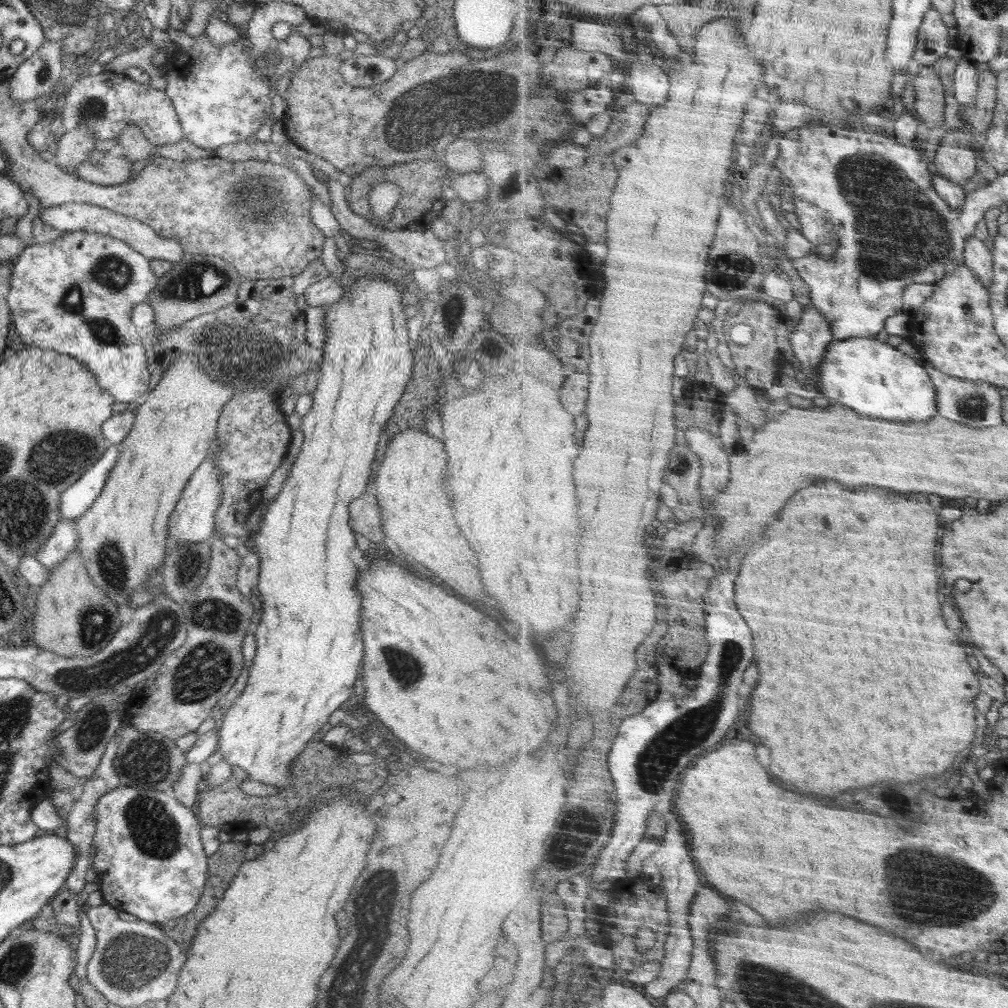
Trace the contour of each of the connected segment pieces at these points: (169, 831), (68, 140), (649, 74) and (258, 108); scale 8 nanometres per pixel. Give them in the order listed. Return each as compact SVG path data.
M120 785L116 790L110 790L110 792L106 792L104 796L98 798L98 802L96 802L96 806L94 806L94 820L96 834L93 840L96 853L93 861L97 872L98 885L100 886L99 891L104 902L112 905L117 911L128 912L128 914L133 914L136 918L145 920L146 922L158 922L162 925L172 919L180 921L186 913L194 910L194 906L198 904L198 900L200 900L200 896L202 896L202 892L204 892L208 872L208 856L205 853L200 834L202 824L194 813L194 809L186 808L186 806L177 798L174 798L172 794L169 795L165 792L158 792L158 790L140 790L140 792L138 792L138 790L134 790L134 788Z
M79 126L74 131L66 132L58 142L58 150L53 154L53 161L64 171L76 173L77 166L89 158L96 148L96 138L91 128Z
M637 60L630 66L632 66L630 87L637 100L651 109L664 106L670 100L670 92L672 92L668 74L654 61Z
M202 34L196 37L194 48L189 51L182 50L177 44L169 50L169 59L163 66L167 84L165 90L174 105L178 116L183 138L188 139L198 147L217 149L232 143L241 143L251 134L256 134L264 119L272 118L272 99L269 96L270 74L263 69L260 62L258 66L248 61L248 50L236 40L228 45L216 47L207 40L208 36Z

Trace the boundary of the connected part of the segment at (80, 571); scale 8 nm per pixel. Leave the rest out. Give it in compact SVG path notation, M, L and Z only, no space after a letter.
M77 549L50 570L48 582L36 596L36 613L26 622L32 644L66 658L94 656L112 640L121 624L118 607L92 582Z

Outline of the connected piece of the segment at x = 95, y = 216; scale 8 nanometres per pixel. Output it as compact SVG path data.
M64 203L46 207L42 210L39 217L45 224L48 224L58 233L61 231L88 231L91 233L110 235L126 242L128 246L136 249L136 251L147 256L149 259L166 260L176 263L180 262L186 255L185 250L176 240L164 238L163 236L155 234L155 230L147 224L94 204Z

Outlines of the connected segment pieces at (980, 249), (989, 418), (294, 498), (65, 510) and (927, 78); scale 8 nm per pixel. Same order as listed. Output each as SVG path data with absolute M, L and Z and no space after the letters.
M974 236L968 240L965 255L967 256L967 266L976 276L980 276L980 280L990 290L990 286L994 284L994 278L996 278L994 253L988 249L984 240Z
M906 340L900 344L898 348L902 352L914 357L928 369L928 372L931 372L932 380L935 381L936 389L938 389L939 392L939 414L977 429L985 429L990 426L998 427L1000 424L1005 423L1003 405L1005 396L1002 396L998 385L994 385L994 383L988 381L966 380L950 376L945 372L940 372L934 364L930 364L930 362L926 364L926 362L924 362L926 356L924 356L924 358L920 356L921 349L916 346L914 342Z
M354 278L344 282L346 287L344 298L334 302L334 304L324 305L324 323L328 329L328 336L324 340L324 356L322 356L322 364L317 369L322 375L316 390L313 393L313 403L310 411L302 416L301 429L304 433L304 441L301 446L300 453L294 461L287 479L283 484L282 491L273 500L264 504L262 523L257 528L256 534L251 536L250 546L258 553L260 557L260 570L258 574L257 590L260 590L260 600L262 602L261 611L258 614L257 622L252 630L256 636L256 654L253 659L253 665L249 668L248 683L238 698L228 705L223 712L222 724L218 731L218 750L222 754L222 758L230 765L236 765L242 768L252 780L256 782L268 784L268 786L276 786L278 789L286 788L292 779L290 779L290 766L296 756L300 755L303 748L312 740L314 733L318 732L324 724L328 722L328 717L338 710L344 701L350 700L352 694L352 686L358 678L358 668L364 656L362 650L362 640L358 634L358 626L360 626L360 596L358 588L356 588L356 577L358 577L358 568L350 558L350 550L356 546L354 532L350 529L348 518L350 504L365 492L365 487L371 473L372 461L376 457L376 450L380 440L380 431L382 425L388 422L392 416L394 407L402 393L404 393L406 385L410 382L414 368L414 358L410 360L410 346L408 346L408 330L406 330L406 322L404 315L410 311L402 306L402 289L396 282L380 278Z
M110 444L104 455L75 484L62 492L60 515L64 520L77 520L100 497L109 473L119 458L117 445Z
M917 65L912 76L916 94L916 109L928 127L944 127L946 122L946 92L942 78L933 66Z

